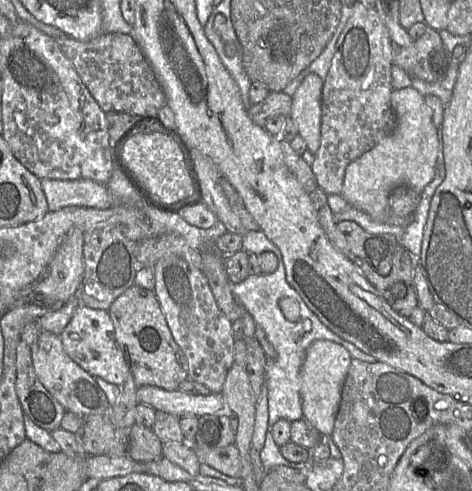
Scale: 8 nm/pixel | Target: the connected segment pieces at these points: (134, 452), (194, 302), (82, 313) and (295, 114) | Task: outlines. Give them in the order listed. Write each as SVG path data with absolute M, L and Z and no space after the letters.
M135 423L128 431L127 456L138 463L159 460L162 455L162 442L152 429Z
M168 255L153 266L155 287L167 325L187 361L187 378L203 384L211 393L221 393L228 370L234 363L232 322L218 308L201 270L181 257Z
M79 305L60 335L64 351L92 377L122 386L129 375L129 367L115 341L114 326L108 311Z
M308 74L292 96L290 117L314 155L321 139L321 100L324 81L317 74Z

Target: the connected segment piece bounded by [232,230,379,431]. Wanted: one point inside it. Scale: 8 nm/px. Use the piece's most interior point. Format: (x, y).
(258, 295)

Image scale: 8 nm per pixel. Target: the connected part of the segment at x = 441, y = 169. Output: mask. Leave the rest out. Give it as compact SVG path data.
M439 127L438 129L438 140L436 175L422 192L418 208L414 213L412 220L404 227L404 233L400 238L401 245L407 249L412 256L420 257L424 229L429 215L431 200L438 186L444 181L446 174L442 127Z

